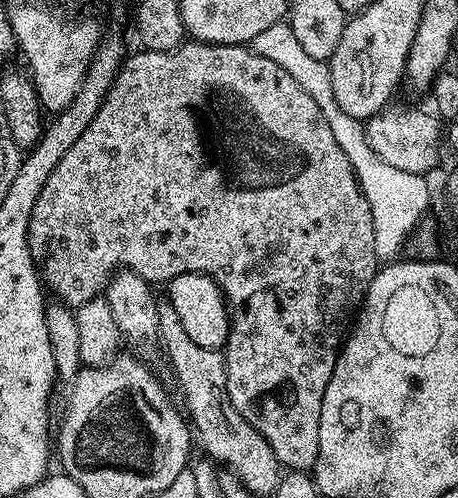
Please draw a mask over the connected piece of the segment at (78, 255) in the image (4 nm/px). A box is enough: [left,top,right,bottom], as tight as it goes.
[28,41,378,472]

